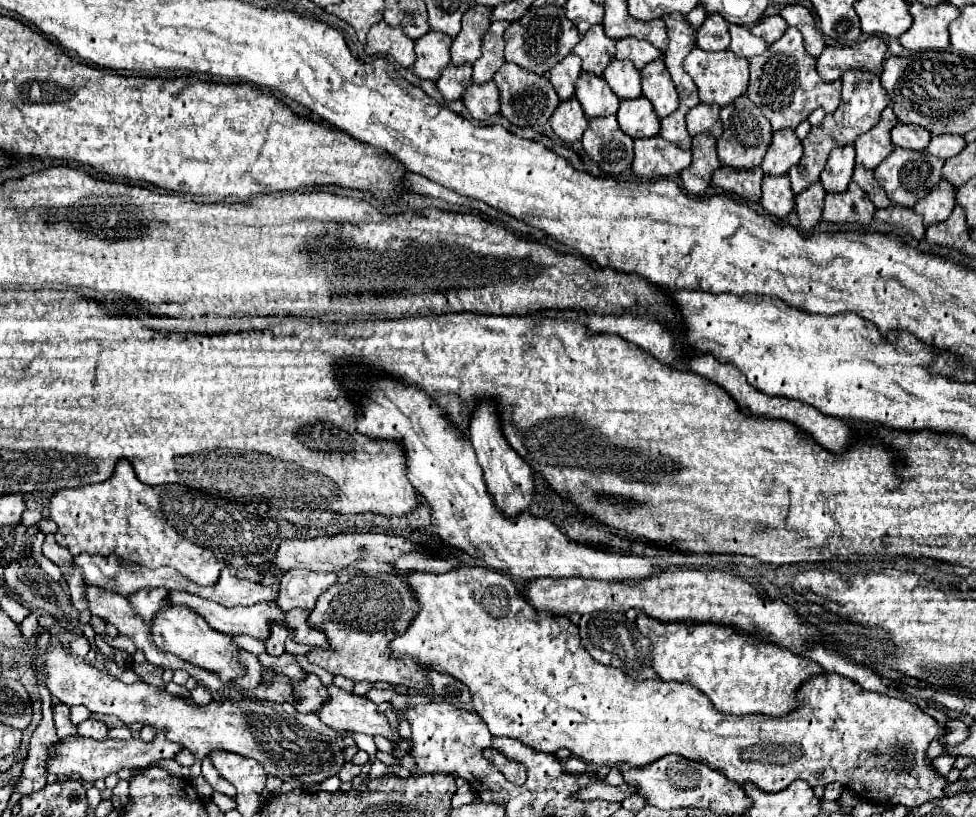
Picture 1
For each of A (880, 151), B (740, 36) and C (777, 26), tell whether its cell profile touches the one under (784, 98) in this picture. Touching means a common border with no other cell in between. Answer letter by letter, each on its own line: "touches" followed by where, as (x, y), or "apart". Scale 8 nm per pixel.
A: apart
B: touches (761, 53)
C: touches (778, 38)

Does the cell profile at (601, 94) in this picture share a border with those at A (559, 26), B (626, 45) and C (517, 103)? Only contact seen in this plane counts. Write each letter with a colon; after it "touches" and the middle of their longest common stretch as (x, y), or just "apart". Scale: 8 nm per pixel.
A: apart
B: apart
C: apart

